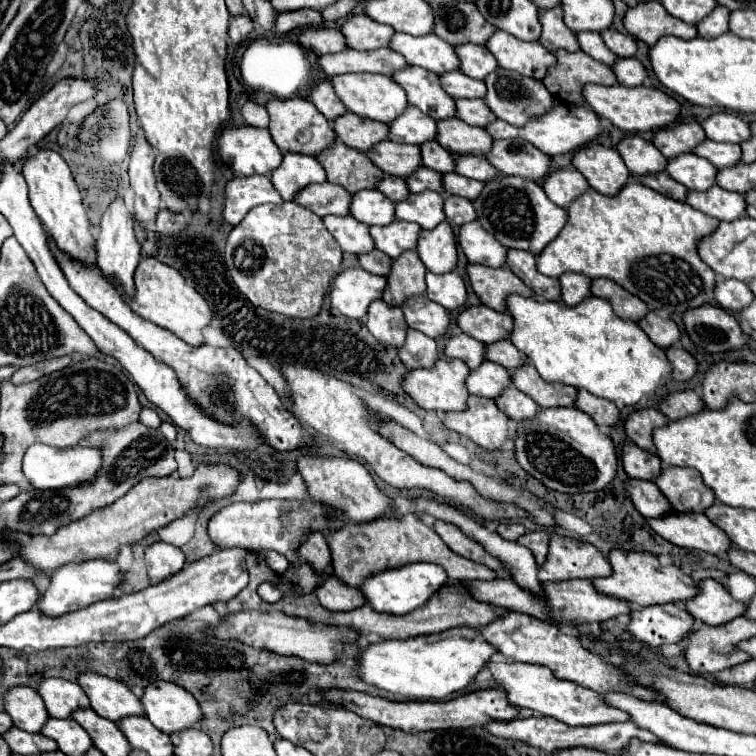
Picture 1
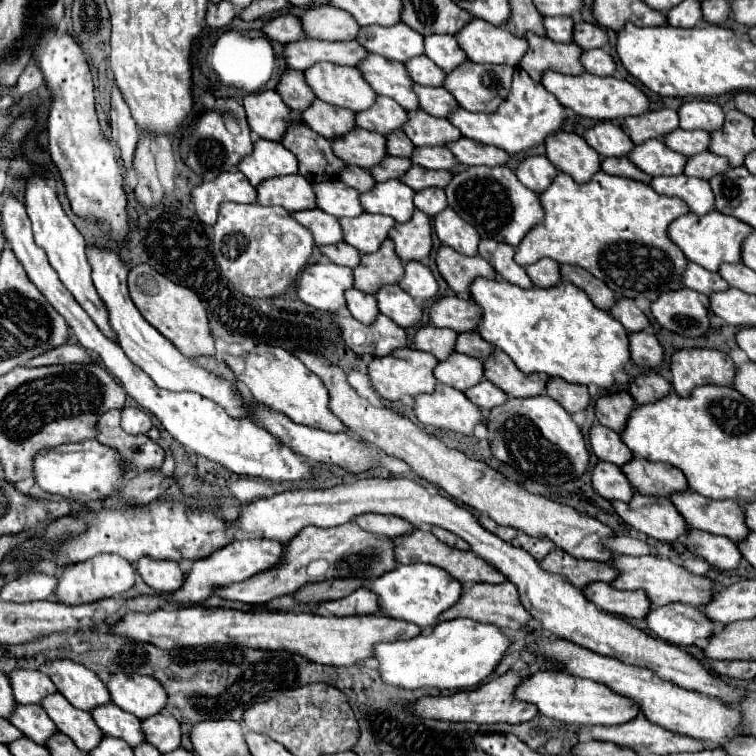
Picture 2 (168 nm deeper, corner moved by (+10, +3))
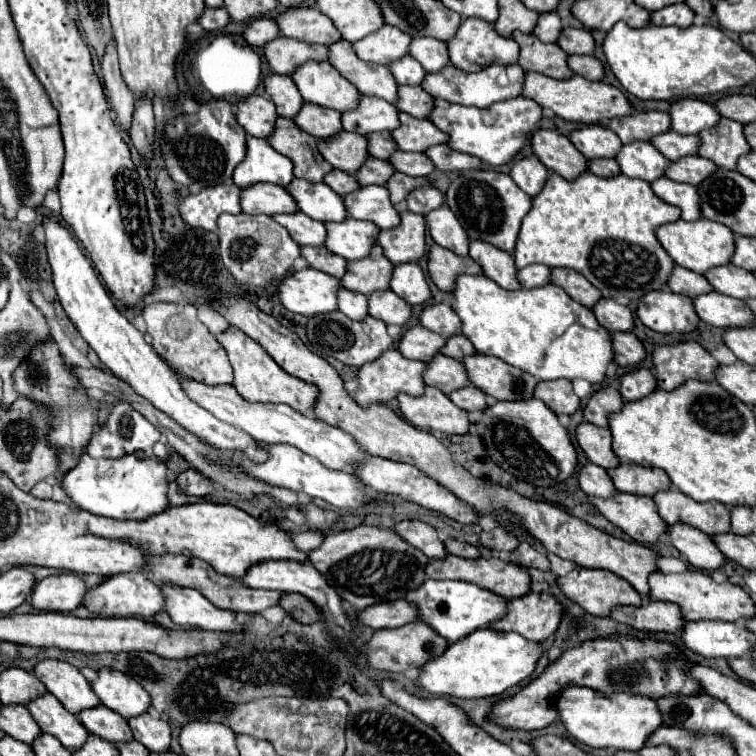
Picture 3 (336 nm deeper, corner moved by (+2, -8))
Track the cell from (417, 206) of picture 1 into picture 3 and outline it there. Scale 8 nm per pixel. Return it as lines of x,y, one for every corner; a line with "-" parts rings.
361,187
345,195
343,201
353,219
373,221
381,229
395,229
401,225
399,209
391,203
387,187

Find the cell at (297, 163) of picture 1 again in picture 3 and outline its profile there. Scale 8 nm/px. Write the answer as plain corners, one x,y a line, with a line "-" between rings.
249,137
247,155
233,171
233,183
239,187
251,187
255,183
277,183
287,187
295,179
293,163
289,157
273,151
265,139

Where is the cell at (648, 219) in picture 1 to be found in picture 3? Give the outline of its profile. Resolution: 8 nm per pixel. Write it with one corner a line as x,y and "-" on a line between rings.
589,171
579,175
577,181
567,181
553,173
549,175
545,189
533,199
529,215
523,219
519,241
515,247
515,265
517,269
533,263
575,269
585,275
589,283
595,283
595,287
603,291
603,297
615,299
619,295
625,297
629,303
635,303
645,293
671,291
667,281
675,269
675,261
661,247
655,229
677,219
681,219
681,209
661,201
647,181
631,179
625,175
605,179

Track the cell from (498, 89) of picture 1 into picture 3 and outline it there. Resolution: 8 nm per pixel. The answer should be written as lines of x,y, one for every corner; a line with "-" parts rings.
493,63
491,67
477,71
477,73
467,73
467,71
461,71
453,65
449,65
439,73
429,73
425,77
423,89
435,99
445,99
449,103
485,109
485,107
491,107
493,103
507,101
507,99
521,95
523,83
525,83
525,71
519,65
495,65

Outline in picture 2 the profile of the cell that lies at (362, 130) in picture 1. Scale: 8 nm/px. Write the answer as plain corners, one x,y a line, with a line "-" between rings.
313,100
313,104
301,114
301,120
329,140
349,132
355,126
355,114
351,110
327,104
323,100

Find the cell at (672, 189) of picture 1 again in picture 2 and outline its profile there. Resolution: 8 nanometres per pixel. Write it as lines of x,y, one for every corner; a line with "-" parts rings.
621,156
621,158
603,158
601,170
607,172
607,174
617,174
617,176
625,176
625,178
643,180
643,182
647,182
647,184
649,184
649,180
651,180
651,176
645,176
645,172
637,170
637,166
631,166
625,156

